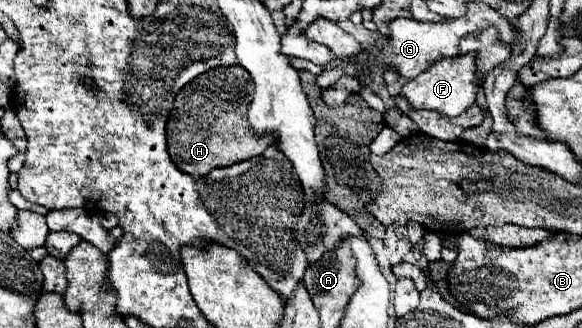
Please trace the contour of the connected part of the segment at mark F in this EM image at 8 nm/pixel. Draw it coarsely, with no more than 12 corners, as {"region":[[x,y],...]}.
{"region":[[476,53],[442,57],[400,95],[446,117],[476,97]]}

